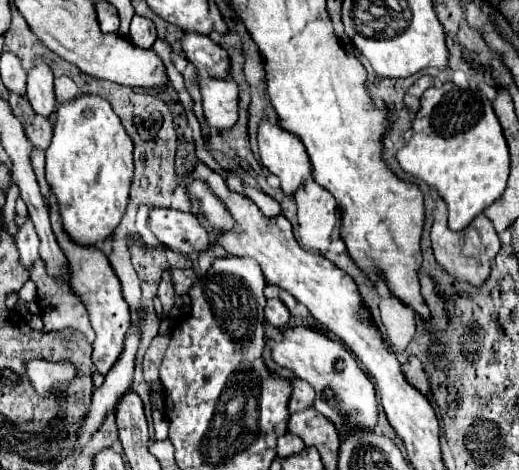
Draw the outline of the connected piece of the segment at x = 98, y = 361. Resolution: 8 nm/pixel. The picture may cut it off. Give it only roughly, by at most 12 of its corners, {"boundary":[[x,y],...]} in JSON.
{"boundary":[[50,222],[72,270],[96,340],[92,362],[106,376],[132,324],[106,254],[76,246],[62,230]]}

